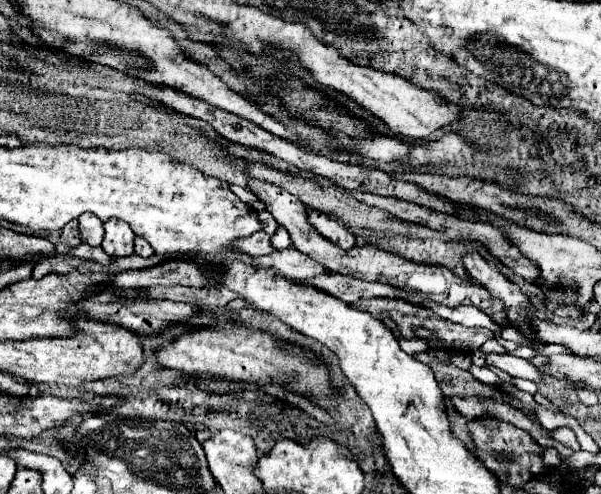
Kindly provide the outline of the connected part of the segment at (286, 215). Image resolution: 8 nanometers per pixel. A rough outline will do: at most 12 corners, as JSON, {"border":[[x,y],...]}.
{"border":[[248,177],[292,245],[334,273],[418,291],[448,307],[474,305],[500,325],[500,301],[440,265],[374,245],[342,251],[292,193]]}

